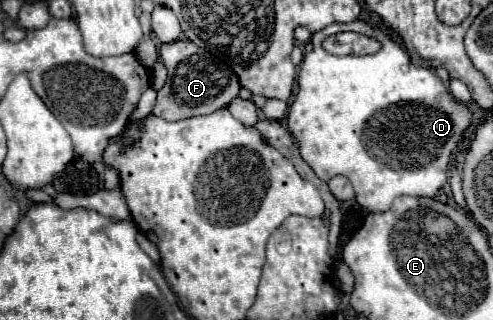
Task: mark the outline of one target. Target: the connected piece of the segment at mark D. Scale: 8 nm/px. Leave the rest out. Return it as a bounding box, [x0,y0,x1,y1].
[286,20,472,212]

